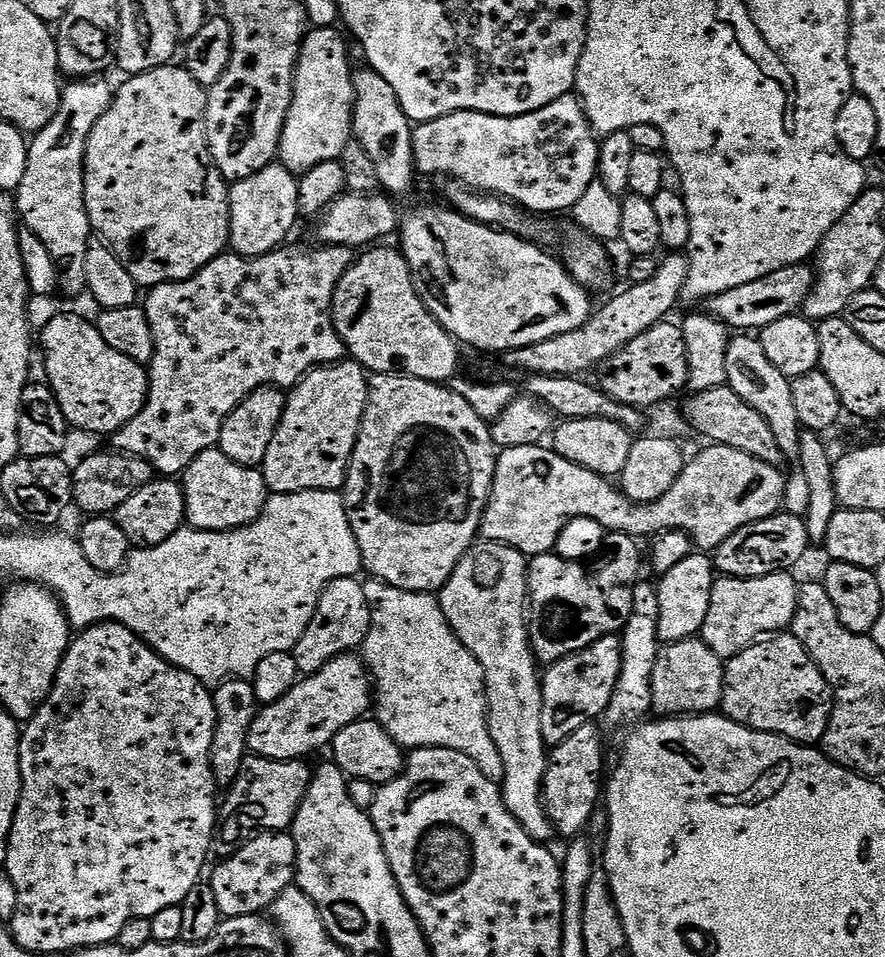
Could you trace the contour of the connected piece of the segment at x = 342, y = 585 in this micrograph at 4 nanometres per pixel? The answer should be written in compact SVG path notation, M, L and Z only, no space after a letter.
M342 576L331 580L324 587L324 593L320 595L320 600L316 604L316 613L312 615L308 629L301 634L294 649L296 665L301 673L317 672L327 660L337 655L336 643L339 642L340 636L354 631L360 623L361 627L369 619L370 609L364 593L364 584L358 581L356 576Z

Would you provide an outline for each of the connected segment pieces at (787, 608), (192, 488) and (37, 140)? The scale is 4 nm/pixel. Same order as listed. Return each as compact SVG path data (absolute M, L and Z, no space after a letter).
M781 570L772 572L769 576L752 579L717 579L712 585L712 600L708 604L706 622L702 629L704 643L715 650L717 656L724 658L733 651L732 643L735 642L736 636L735 647L741 649L748 647L749 638L763 637L769 631L768 626L787 629L784 627L787 624L789 627L795 621L798 607L798 580L791 574L791 571Z
M216 446L205 448L191 458L193 460L189 462L184 480L182 479L186 520L191 527L208 532L226 532L233 528L242 528L260 517L270 489L265 484L263 471L259 467L231 460Z
M76 82L72 89L65 91L62 103L52 119L39 131L36 137L31 137L28 146L28 161L26 162L26 174L22 174L22 182L14 196L14 203L19 219L23 227L36 232L41 242L50 250L50 254L57 262L64 260L76 260L69 266L68 272L63 273L63 287L68 287L72 292L84 292L86 288L86 273L84 271L84 259L87 257L90 247L88 232L88 211L84 201L84 151L90 130L96 124L96 117L106 107L106 96L104 100L104 88L98 82Z

